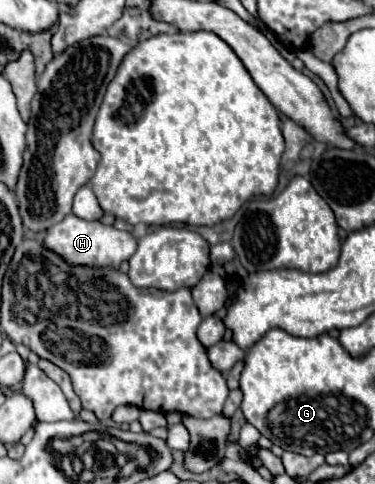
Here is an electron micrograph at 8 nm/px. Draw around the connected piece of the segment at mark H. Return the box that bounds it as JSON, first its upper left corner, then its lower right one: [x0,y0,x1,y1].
[45,214,137,268]

